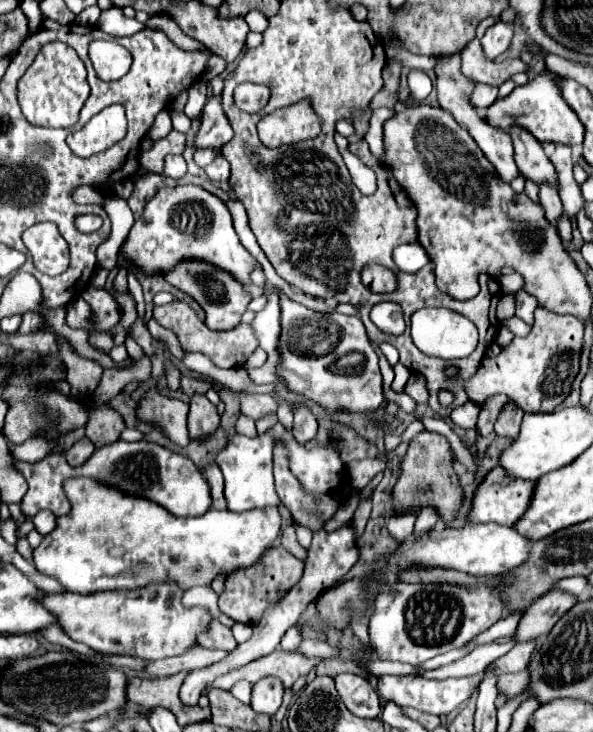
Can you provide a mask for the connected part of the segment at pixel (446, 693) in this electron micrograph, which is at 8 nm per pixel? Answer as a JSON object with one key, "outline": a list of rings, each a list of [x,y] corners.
{"outline":[[[484,671],[476,675],[460,677],[460,679],[446,679],[446,681],[430,681],[430,679],[414,677],[414,675],[408,675],[408,677],[384,675],[378,679],[378,693],[386,701],[396,701],[400,707],[412,707],[412,709],[426,711],[432,715],[448,715],[470,699],[470,695],[482,683],[482,679],[484,679]]]}

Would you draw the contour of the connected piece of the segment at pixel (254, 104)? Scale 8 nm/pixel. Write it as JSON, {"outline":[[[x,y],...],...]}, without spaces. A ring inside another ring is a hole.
{"outline":[[[240,83],[234,91],[236,107],[248,113],[260,111],[268,103],[268,97],[270,97],[270,89],[256,83]]]}

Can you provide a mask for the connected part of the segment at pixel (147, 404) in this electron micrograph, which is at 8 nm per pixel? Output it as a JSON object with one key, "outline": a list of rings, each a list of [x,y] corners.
{"outline":[[[156,389],[146,393],[138,409],[138,417],[142,421],[160,425],[168,438],[180,447],[190,443],[188,429],[186,429],[186,415],[188,415],[188,403],[162,397]]]}

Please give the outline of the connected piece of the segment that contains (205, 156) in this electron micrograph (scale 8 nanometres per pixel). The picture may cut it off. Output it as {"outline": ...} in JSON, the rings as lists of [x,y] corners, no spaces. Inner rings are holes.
{"outline":[[[200,149],[200,151],[196,151],[196,163],[198,163],[200,167],[206,167],[206,165],[210,165],[218,155],[220,155],[220,151],[216,151],[216,149]]]}

